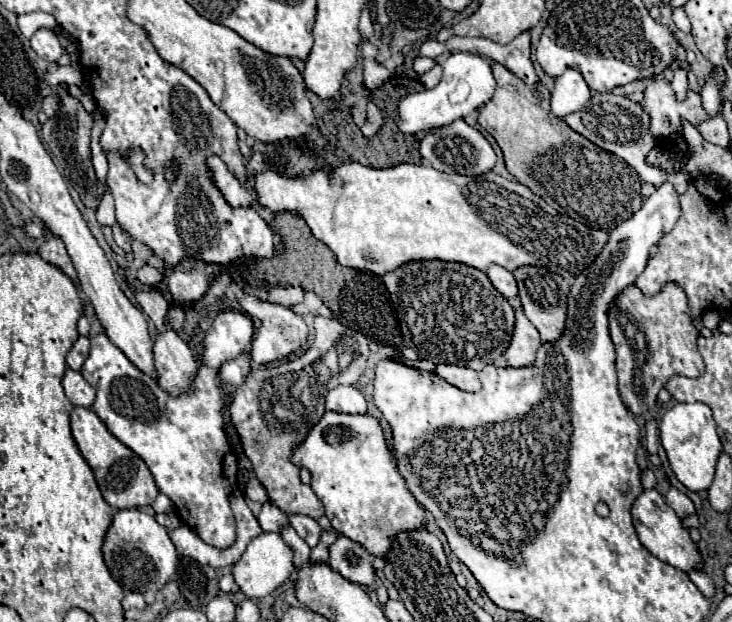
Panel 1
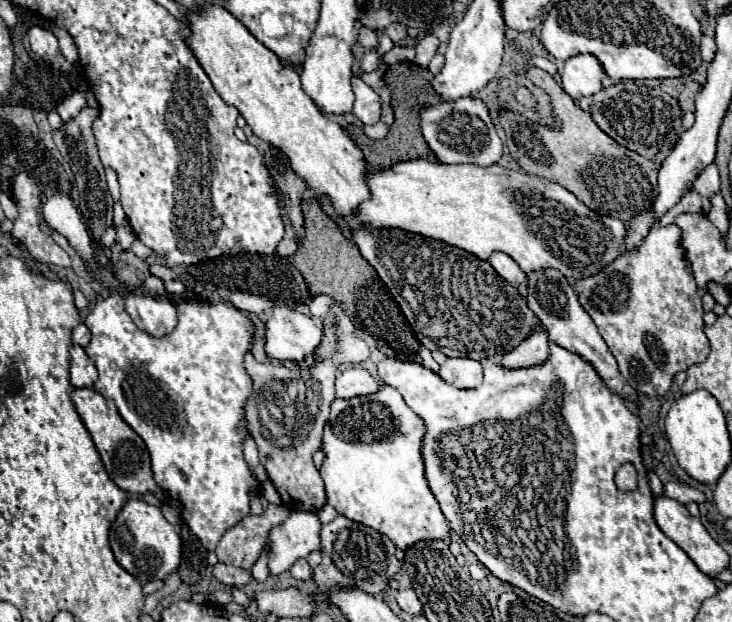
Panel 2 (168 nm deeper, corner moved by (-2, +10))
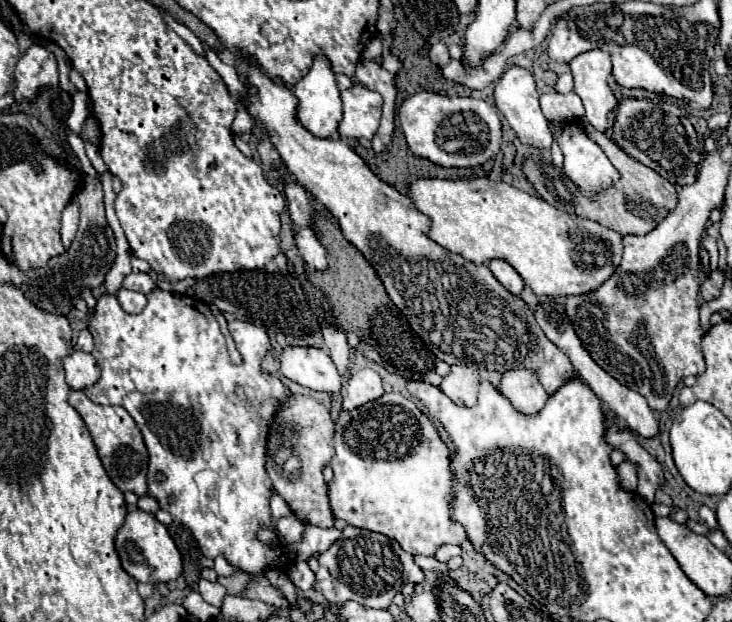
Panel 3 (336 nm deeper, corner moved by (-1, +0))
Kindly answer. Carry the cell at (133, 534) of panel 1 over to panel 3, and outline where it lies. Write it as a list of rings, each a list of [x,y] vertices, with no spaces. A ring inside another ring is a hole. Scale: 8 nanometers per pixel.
[[[134,510],[126,516],[122,528],[116,534],[116,552],[120,556],[122,568],[136,580],[136,582],[170,582],[176,580],[182,572],[182,558],[168,534],[168,528],[156,520],[154,514]]]

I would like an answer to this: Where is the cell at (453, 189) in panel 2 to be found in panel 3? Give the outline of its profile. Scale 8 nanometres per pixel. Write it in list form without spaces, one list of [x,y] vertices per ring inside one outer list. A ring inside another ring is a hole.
[[[476,176],[470,180],[442,180],[442,178],[418,178],[408,186],[408,196],[414,202],[414,208],[430,218],[428,238],[438,242],[448,252],[460,254],[462,258],[474,264],[488,264],[494,258],[506,260],[522,280],[538,296],[570,296],[584,294],[598,288],[608,280],[620,264],[622,256],[622,234],[606,228],[598,222],[592,222],[584,216],[568,214],[556,210],[540,196],[528,194],[504,182],[494,182],[488,176]]]

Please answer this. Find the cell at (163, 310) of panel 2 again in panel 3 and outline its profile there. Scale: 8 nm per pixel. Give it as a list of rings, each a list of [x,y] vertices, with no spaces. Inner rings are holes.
[[[120,288],[118,290],[118,302],[120,302],[120,306],[124,306],[124,310],[128,314],[138,314],[146,306],[146,296],[140,292],[134,292],[134,290]]]

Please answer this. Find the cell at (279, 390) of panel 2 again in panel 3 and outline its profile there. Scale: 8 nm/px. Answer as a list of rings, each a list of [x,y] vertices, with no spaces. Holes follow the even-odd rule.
[[[290,394],[280,402],[280,410],[274,414],[266,438],[266,472],[272,480],[272,488],[286,500],[300,522],[320,528],[334,526],[328,488],[322,478],[322,466],[330,462],[334,454],[332,432],[334,420],[322,402],[306,394]]]

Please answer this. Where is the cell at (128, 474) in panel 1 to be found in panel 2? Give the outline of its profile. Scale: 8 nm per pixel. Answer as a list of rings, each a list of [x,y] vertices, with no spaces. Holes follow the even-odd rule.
[[[75,388],[71,392],[71,400],[73,400],[83,424],[87,426],[87,430],[89,430],[89,434],[91,434],[91,438],[101,454],[101,460],[105,464],[109,478],[125,492],[133,492],[133,494],[153,492],[157,488],[157,484],[153,480],[151,460],[149,460],[149,452],[145,448],[145,442],[121,418],[115,402],[113,400],[107,402],[99,392],[95,392],[91,388]]]

